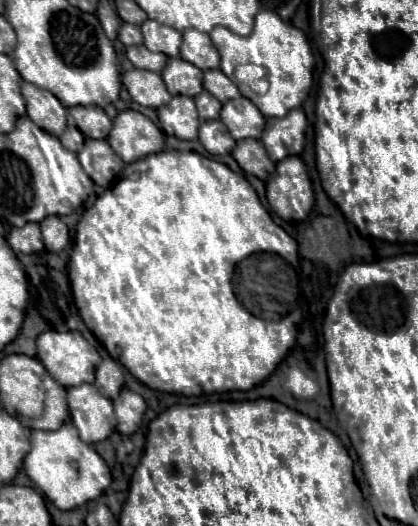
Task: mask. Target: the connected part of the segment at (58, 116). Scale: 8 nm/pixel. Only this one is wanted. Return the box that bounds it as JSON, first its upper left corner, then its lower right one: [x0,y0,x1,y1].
[21,82,67,136]

